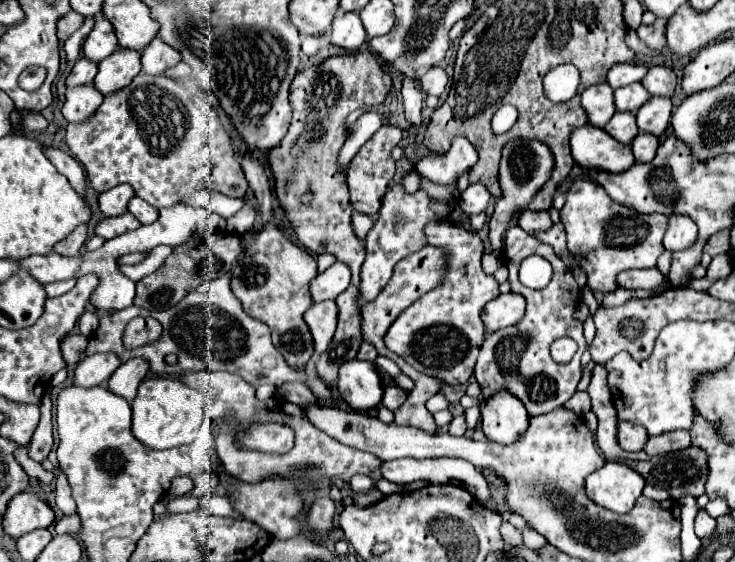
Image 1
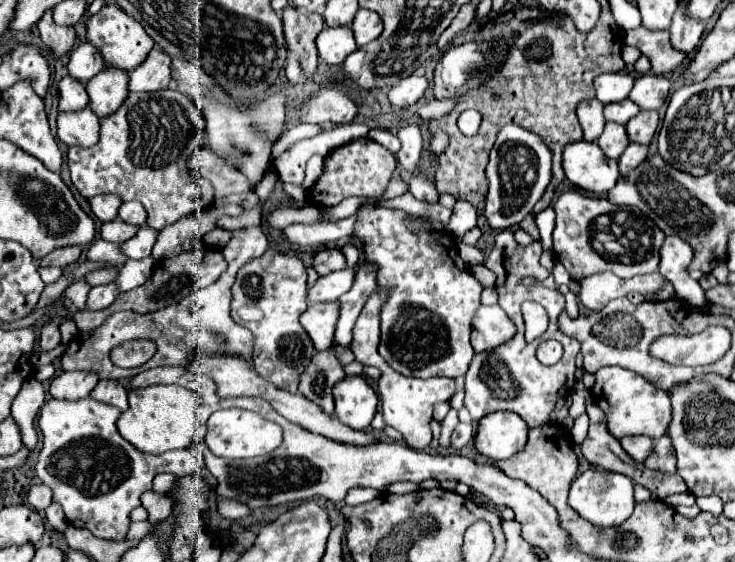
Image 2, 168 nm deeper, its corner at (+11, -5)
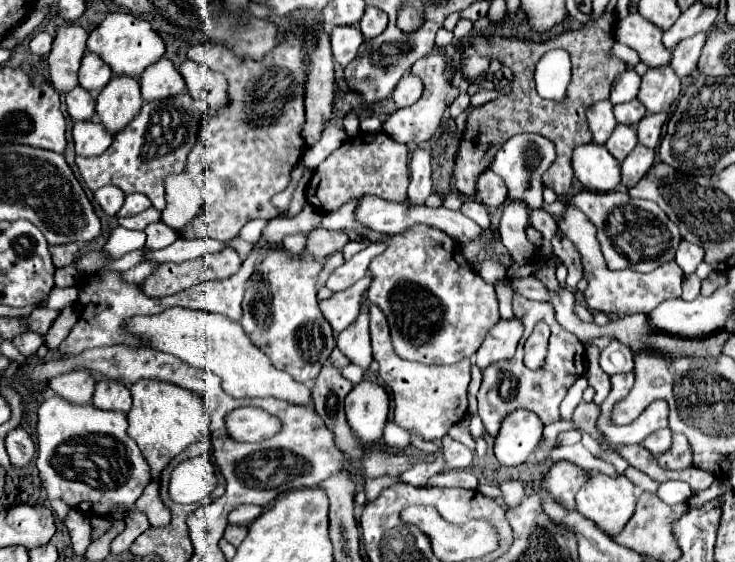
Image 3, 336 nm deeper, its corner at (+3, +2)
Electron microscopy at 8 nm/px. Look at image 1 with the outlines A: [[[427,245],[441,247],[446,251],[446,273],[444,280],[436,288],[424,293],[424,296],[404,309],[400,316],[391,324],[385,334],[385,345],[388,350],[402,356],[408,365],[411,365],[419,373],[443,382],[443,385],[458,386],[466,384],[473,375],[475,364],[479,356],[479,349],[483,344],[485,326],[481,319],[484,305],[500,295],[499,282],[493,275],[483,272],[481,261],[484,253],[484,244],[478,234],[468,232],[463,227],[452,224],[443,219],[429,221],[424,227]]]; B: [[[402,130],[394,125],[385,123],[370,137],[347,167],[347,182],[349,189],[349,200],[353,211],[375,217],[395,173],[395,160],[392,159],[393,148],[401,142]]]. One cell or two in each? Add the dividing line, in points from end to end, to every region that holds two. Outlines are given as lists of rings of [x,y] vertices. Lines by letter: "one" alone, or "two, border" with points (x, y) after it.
A: one
B: one

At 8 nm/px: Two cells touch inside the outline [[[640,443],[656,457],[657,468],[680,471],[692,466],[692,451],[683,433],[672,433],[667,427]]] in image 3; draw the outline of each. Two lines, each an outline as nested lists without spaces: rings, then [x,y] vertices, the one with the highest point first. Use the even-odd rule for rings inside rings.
[[[667,427],[658,430],[658,432],[653,432],[653,434],[650,434],[649,437],[645,438],[645,440],[640,443],[645,449],[649,450],[650,454],[659,457],[670,448],[670,444],[672,443],[672,430]]]
[[[672,433],[672,443],[669,450],[656,457],[657,468],[667,470],[685,470],[692,466],[692,451],[687,437],[683,433]]]

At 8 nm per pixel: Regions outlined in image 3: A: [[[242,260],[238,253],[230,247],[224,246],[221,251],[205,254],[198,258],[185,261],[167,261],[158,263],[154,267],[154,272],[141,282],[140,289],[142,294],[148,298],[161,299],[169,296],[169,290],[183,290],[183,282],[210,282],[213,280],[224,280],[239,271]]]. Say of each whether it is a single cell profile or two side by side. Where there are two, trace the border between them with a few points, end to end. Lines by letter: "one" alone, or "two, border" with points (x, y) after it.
A: one

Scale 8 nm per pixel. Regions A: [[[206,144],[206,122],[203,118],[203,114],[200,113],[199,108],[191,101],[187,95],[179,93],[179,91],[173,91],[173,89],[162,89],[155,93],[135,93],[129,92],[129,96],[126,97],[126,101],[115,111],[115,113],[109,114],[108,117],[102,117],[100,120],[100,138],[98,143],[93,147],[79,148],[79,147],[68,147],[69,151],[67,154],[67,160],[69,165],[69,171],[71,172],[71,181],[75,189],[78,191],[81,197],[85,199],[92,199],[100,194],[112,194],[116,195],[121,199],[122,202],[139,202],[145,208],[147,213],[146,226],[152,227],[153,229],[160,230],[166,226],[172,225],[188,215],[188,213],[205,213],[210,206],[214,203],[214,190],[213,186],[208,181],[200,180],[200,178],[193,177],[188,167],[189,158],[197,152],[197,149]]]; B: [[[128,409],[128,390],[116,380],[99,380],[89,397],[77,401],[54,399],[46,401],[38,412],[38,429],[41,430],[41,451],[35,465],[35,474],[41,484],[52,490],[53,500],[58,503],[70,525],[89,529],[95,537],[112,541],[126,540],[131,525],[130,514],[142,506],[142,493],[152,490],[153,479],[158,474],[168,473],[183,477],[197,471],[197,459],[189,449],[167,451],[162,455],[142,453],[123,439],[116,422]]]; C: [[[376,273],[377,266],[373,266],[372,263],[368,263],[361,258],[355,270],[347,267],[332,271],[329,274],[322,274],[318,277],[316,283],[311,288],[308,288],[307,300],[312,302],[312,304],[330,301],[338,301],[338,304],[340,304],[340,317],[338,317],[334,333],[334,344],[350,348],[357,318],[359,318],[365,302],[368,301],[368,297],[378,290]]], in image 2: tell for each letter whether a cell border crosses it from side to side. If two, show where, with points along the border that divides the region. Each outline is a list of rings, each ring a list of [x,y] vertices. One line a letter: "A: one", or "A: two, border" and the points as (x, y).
A: one
B: two, border (90, 395), (92, 398), (116, 406), (122, 411)
C: two, border (354, 270), (352, 284), (338, 300)

